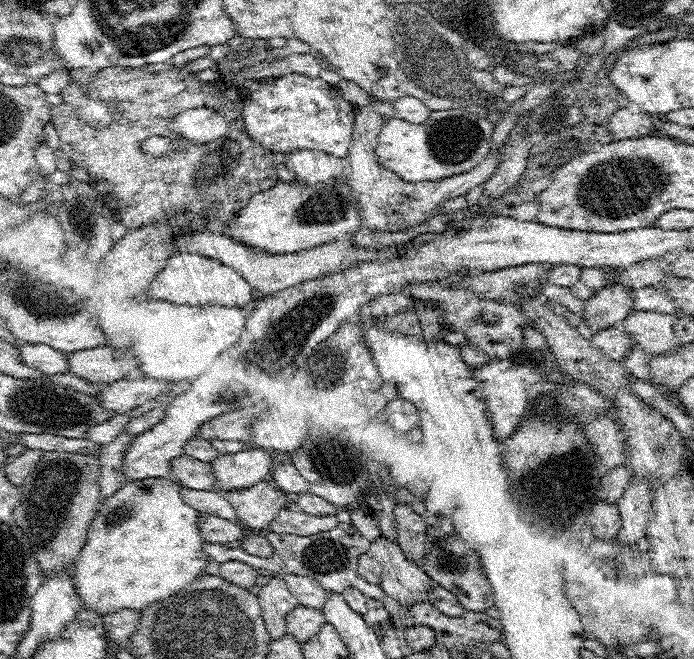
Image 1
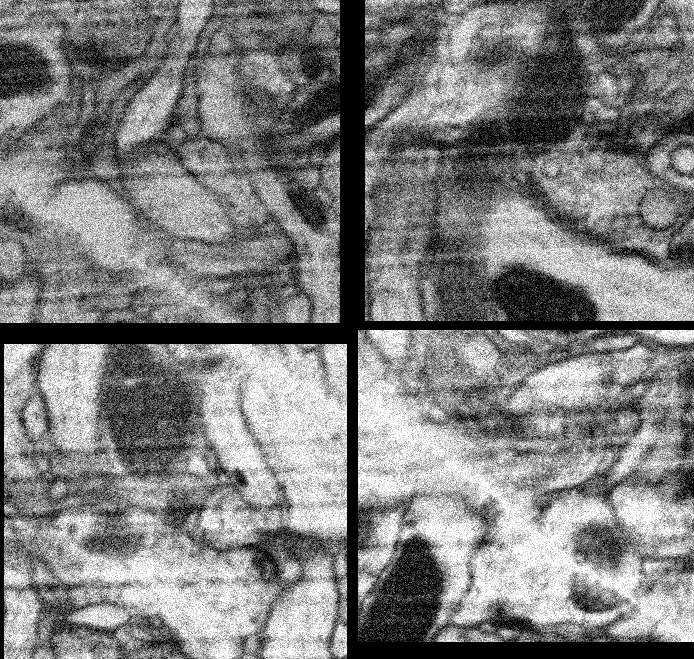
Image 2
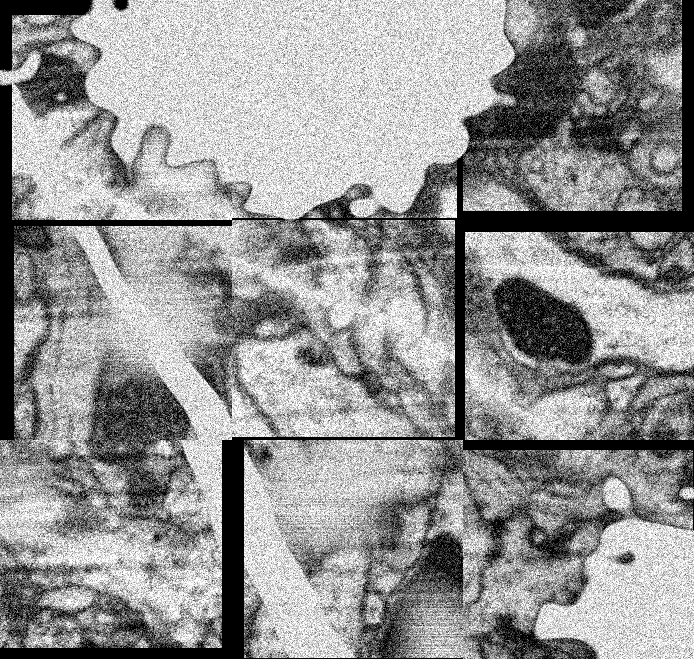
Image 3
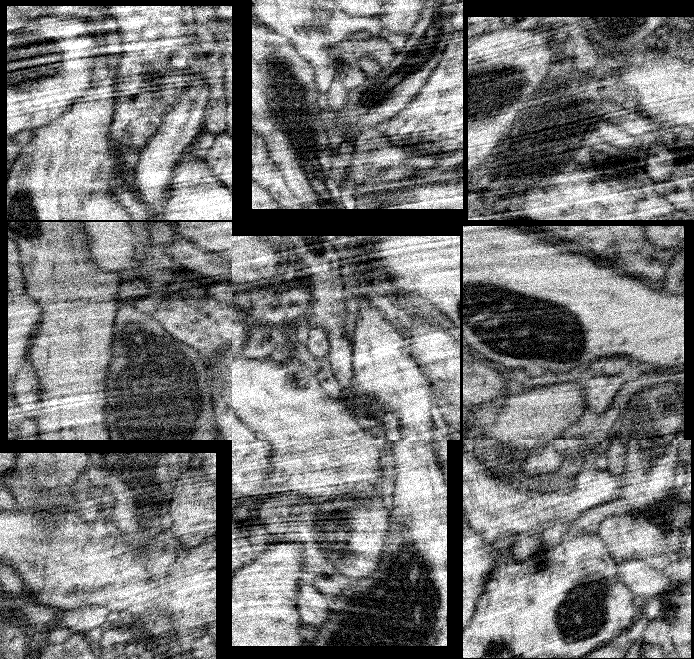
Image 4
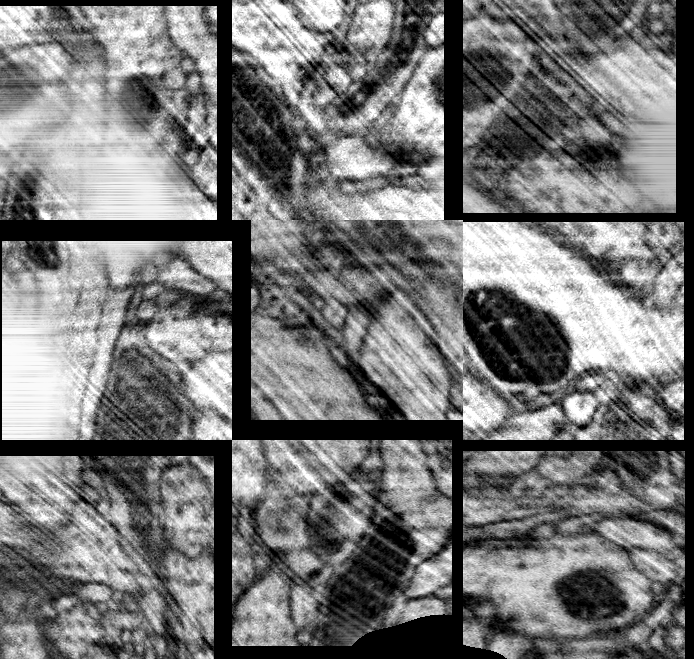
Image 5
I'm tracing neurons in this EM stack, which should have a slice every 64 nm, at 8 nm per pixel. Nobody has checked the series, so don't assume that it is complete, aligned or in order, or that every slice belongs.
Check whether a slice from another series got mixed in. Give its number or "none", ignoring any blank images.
1

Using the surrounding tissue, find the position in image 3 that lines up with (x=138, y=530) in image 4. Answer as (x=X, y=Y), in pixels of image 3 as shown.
(x=133, y=518)

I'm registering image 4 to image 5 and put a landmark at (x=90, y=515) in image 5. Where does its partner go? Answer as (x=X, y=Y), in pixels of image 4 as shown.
(x=94, y=525)

